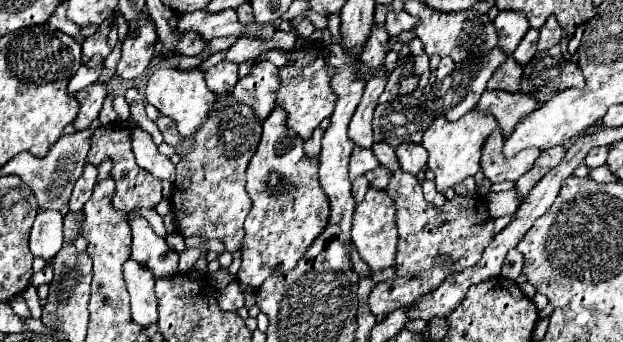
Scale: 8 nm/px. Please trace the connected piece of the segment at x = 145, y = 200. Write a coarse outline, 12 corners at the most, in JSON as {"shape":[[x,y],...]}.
{"shape":[[94,130],[86,162],[112,158],[114,210],[154,208],[162,180],[140,168],[130,130]]}

